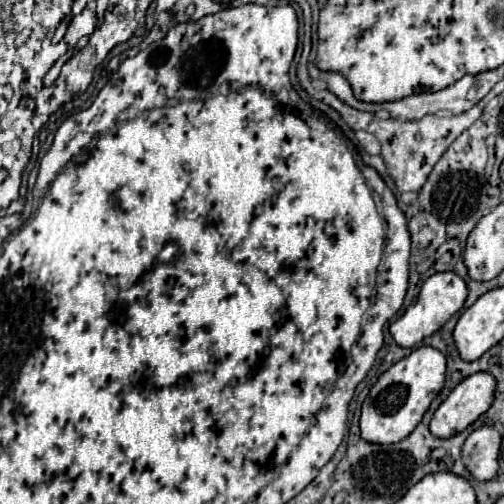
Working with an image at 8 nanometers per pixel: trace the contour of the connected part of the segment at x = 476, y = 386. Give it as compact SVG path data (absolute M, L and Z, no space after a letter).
M477 372L461 380L451 394L435 410L429 430L437 438L449 438L465 430L483 412L489 410L495 392L495 378L487 372Z

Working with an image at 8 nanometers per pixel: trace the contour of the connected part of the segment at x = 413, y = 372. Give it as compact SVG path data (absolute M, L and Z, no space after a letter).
M421 346L409 356L393 364L379 376L375 386L361 408L361 438L371 444L395 444L401 442L421 422L433 398L441 392L445 382L445 356L431 348Z

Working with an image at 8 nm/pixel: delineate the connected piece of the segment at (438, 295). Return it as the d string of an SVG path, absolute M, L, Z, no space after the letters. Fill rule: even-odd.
M437 272L425 280L415 302L405 310L403 316L399 316L389 326L389 332L401 348L411 348L419 344L423 338L435 334L455 312L459 312L465 298L467 298L467 286L455 272Z

